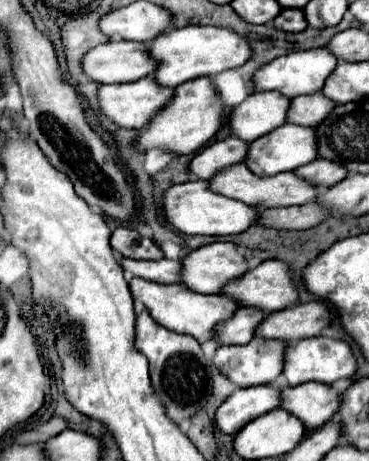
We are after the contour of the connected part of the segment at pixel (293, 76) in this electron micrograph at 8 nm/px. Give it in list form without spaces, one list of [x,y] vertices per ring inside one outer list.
[[[318,48],[318,50],[304,50],[304,52],[292,52],[280,58],[274,58],[270,64],[264,64],[260,70],[254,72],[254,88],[268,92],[268,90],[276,90],[286,98],[296,98],[302,94],[310,94],[310,92],[320,92],[322,82],[328,78],[328,74],[332,74],[334,66],[338,64],[338,60],[326,50],[326,48]]]

